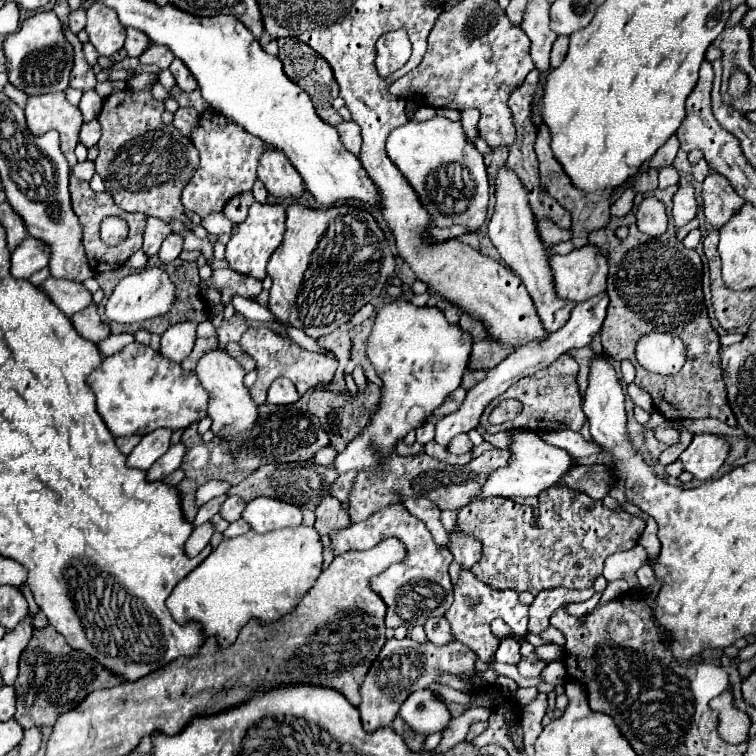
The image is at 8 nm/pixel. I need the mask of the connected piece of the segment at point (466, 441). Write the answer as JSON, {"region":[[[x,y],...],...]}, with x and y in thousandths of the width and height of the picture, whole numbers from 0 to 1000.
{"region":[[[608,574],[608,577],[603,577],[603,579],[598,582],[598,587],[593,590],[593,595],[595,595],[598,601],[616,601],[616,598],[622,598],[624,593],[627,593],[627,590],[624,590],[619,574]]]}

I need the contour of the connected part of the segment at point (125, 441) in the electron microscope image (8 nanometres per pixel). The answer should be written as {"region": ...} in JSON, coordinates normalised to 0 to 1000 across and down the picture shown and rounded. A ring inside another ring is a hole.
{"region":[[[167,577],[167,579],[153,579],[153,590],[156,590],[156,595],[161,598],[161,601],[169,601],[169,598],[175,598],[175,593],[180,590],[185,585],[185,577]]]}

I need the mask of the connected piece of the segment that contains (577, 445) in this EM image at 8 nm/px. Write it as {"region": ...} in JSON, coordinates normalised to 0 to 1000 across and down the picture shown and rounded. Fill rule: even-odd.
{"region":[[[741,569],[741,571],[725,571],[717,574],[714,579],[720,579],[722,587],[733,587],[735,593],[749,595],[754,603],[783,603],[794,598],[794,590],[786,585],[775,585],[765,571],[751,571],[751,569]]]}

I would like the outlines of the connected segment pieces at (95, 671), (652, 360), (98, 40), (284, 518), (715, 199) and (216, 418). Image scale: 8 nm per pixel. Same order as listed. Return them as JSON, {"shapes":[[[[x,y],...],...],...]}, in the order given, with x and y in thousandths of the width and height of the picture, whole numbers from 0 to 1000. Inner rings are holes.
{"shapes":[[[[63,825],[56,833],[45,833],[37,854],[26,868],[26,892],[19,905],[24,923],[19,950],[34,966],[42,960],[71,960],[79,944],[101,937],[119,915],[148,910],[161,902],[164,897],[127,876],[122,868],[95,860],[87,847]]],[[[860,439],[841,452],[841,476],[862,495],[889,497],[902,489],[907,479],[905,452],[884,439]]],[[[124,3],[114,13],[114,37],[122,61],[132,74],[148,74],[164,61],[167,40],[159,32],[153,16],[135,3]]],[[[336,659],[325,664],[320,685],[336,704],[349,706],[368,698],[394,696],[399,690],[399,675],[365,659]]],[[[939,230],[929,243],[929,278],[934,291],[952,302],[963,294],[979,275],[984,265],[971,254],[966,241],[952,230]]],[[[278,463],[272,466],[262,484],[259,484],[259,497],[262,503],[270,508],[270,513],[275,513],[275,519],[280,519],[280,529],[275,537],[275,553],[280,556],[280,571],[283,577],[288,577],[291,582],[296,582],[299,587],[304,587],[304,593],[312,598],[315,587],[320,587],[323,582],[331,579],[339,556],[341,556],[341,534],[333,529],[331,524],[331,513],[325,513],[323,508],[323,487],[307,476],[296,463]]]]}

